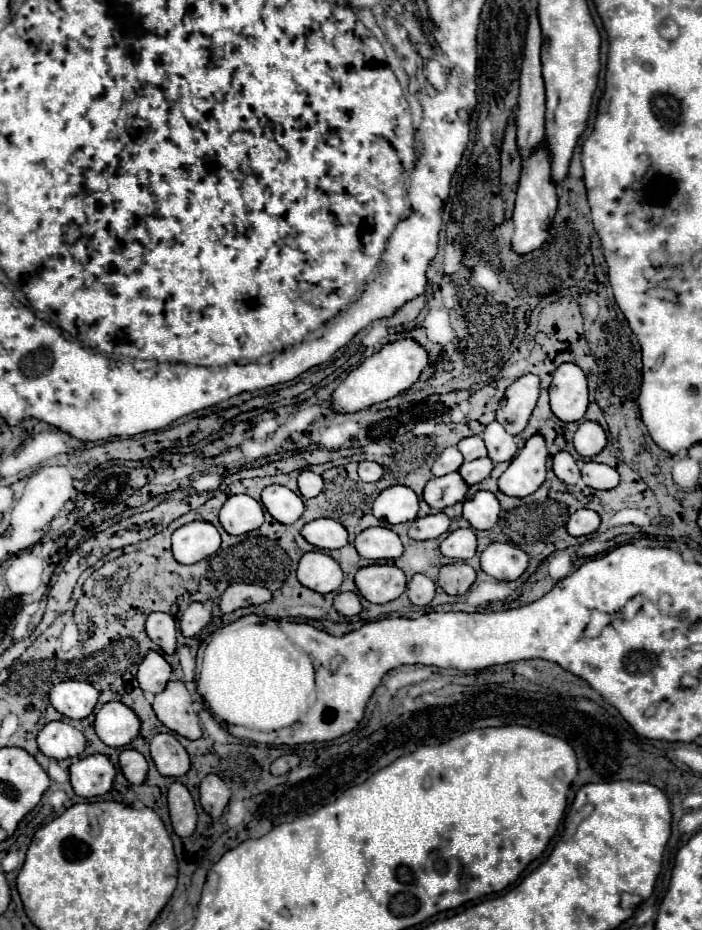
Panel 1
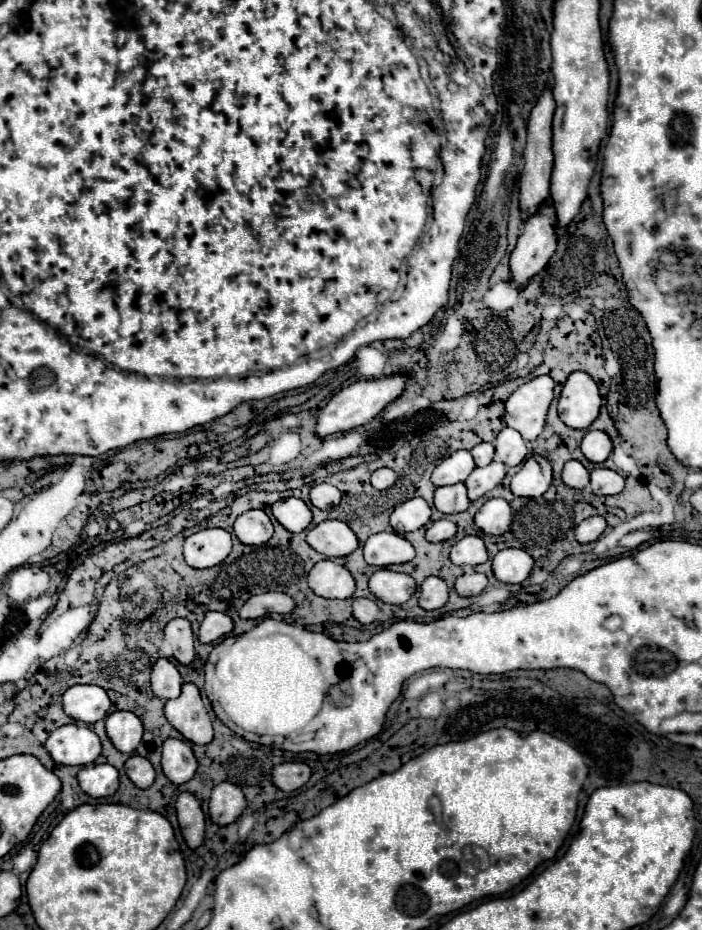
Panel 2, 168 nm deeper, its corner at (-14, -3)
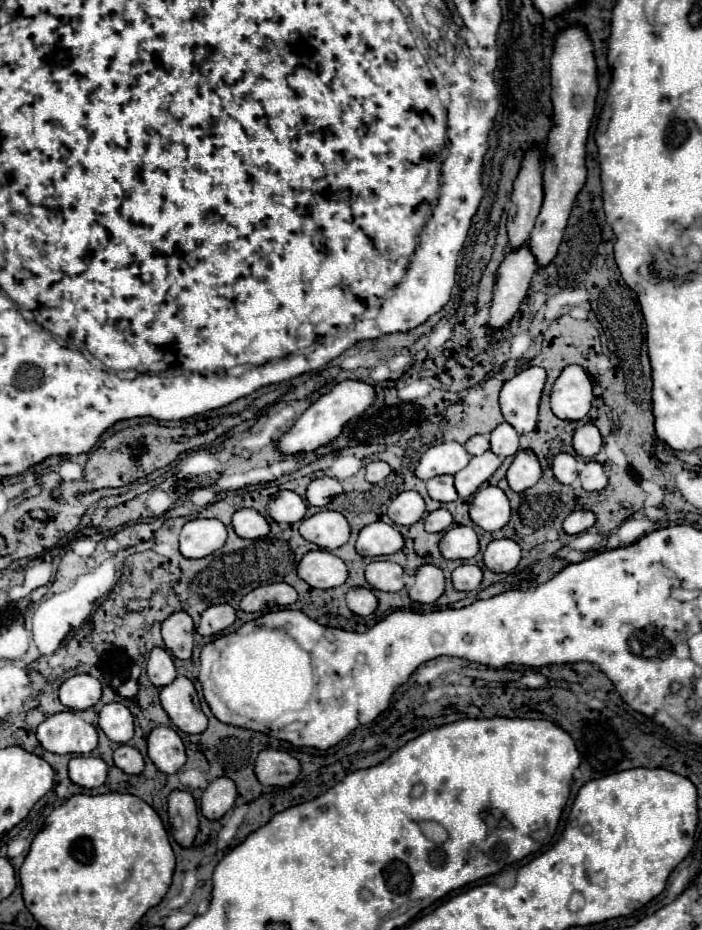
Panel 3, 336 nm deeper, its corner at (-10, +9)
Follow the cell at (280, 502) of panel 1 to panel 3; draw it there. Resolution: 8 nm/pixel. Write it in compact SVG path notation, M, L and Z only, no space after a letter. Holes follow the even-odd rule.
M278 491L268 505L268 513L276 523L296 523L306 515L306 505L294 491Z

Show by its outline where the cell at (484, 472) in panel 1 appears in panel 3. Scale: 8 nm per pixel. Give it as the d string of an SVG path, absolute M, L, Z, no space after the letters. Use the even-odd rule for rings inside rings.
M492 451L472 457L470 463L466 465L466 469L462 469L454 475L454 487L460 495L460 499L466 499L472 493L476 493L478 487L494 475L494 471L500 467L500 463L502 463L500 457L494 455Z

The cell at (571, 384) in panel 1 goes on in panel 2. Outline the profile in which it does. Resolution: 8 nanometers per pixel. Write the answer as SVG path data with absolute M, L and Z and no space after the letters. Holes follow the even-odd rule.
M574 371L568 377L558 401L560 419L572 429L588 429L598 417L600 407L602 397L596 381L584 371Z

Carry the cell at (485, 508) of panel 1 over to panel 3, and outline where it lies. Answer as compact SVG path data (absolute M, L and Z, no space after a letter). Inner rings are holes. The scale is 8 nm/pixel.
M482 487L470 503L470 519L484 531L498 531L510 521L510 501L500 487Z

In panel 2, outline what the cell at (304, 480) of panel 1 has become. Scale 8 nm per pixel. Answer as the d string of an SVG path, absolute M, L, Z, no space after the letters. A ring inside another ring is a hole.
M316 483L310 489L310 501L312 501L314 507L326 511L326 509L340 503L340 491L334 485L328 485L328 483Z

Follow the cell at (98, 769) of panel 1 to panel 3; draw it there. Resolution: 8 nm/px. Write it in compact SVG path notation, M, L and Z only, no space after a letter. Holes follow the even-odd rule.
M72 757L68 763L68 775L72 783L94 789L106 781L108 765L98 757Z

